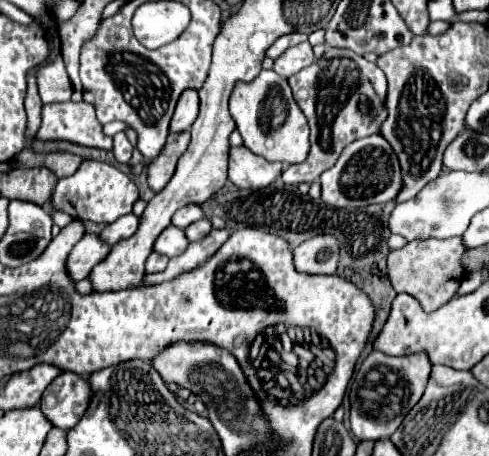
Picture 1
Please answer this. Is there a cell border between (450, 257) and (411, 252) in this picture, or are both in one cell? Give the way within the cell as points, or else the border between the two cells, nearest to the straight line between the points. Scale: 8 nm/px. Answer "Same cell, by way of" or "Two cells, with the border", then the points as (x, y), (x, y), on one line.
Same cell, by way of (431, 256)

